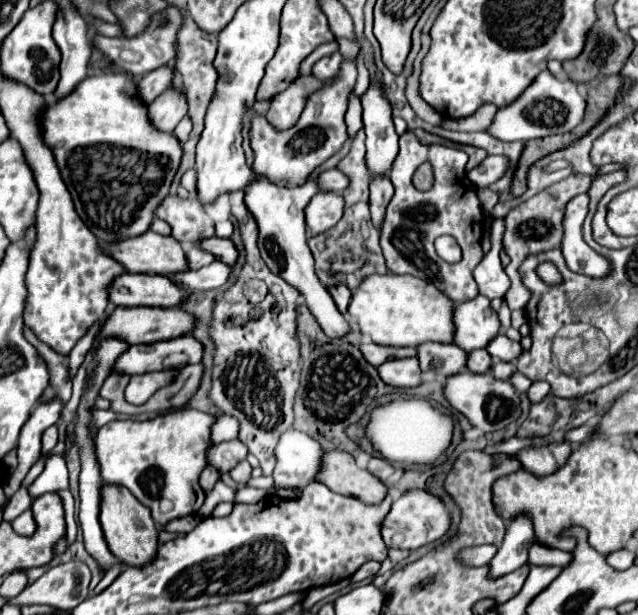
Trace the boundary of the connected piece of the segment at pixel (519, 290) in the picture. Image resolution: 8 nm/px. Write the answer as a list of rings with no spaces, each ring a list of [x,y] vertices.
[[[571,174],[569,178],[561,180],[559,184],[553,184],[551,188],[545,188],[541,194],[529,198],[527,202],[515,206],[511,210],[511,214],[505,216],[505,224],[507,224],[507,230],[505,230],[505,236],[503,236],[503,246],[507,250],[507,256],[511,258],[509,266],[507,266],[507,274],[511,278],[511,288],[509,292],[505,294],[505,300],[509,304],[511,310],[517,310],[517,308],[525,308],[529,298],[531,298],[531,290],[527,286],[523,286],[521,282],[521,276],[519,276],[519,266],[523,264],[523,260],[531,254],[541,254],[541,252],[547,252],[551,248],[561,248],[561,242],[563,242],[563,218],[565,218],[565,206],[569,204],[569,200],[581,192],[587,192],[593,184],[593,180],[597,180],[599,174]]]

